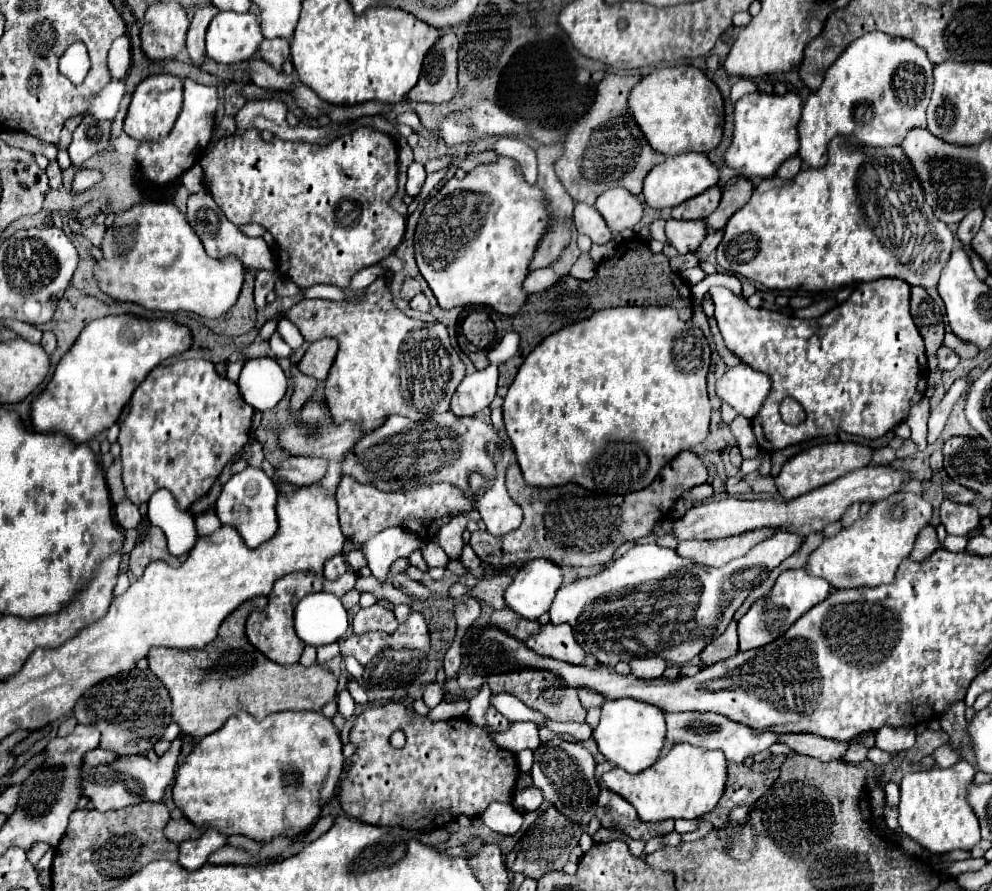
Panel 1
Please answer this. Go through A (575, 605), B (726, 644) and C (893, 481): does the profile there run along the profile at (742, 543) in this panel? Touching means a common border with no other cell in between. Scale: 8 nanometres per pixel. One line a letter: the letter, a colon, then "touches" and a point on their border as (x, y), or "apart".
A: touches (728, 561)
B: apart
C: touches (729, 536)

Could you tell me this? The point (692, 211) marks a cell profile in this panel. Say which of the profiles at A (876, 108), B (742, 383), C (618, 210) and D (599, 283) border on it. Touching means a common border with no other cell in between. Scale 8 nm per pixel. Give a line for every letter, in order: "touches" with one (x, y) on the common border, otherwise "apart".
A: apart
B: apart
C: apart
D: apart

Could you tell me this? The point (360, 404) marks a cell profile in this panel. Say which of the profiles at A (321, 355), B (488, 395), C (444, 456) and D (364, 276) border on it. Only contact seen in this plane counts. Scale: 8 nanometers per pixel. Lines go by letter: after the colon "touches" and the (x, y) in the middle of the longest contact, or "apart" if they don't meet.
A: touches (335, 354)
B: touches (455, 390)
C: touches (406, 416)
D: touches (375, 279)

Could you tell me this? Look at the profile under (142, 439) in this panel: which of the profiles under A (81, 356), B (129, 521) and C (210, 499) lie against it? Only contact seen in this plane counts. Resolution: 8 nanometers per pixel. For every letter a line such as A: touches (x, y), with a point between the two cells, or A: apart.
A: touches (149, 373)
B: touches (132, 501)
C: touches (203, 495)

